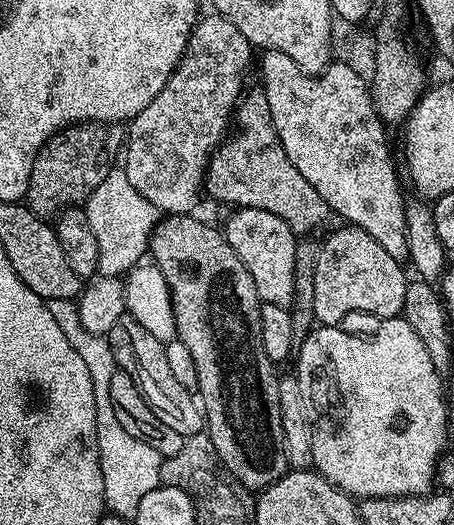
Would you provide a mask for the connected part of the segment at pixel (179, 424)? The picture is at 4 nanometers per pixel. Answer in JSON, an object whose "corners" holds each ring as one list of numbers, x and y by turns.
{"corners":[[126,312,116,320,105,337,112,348,118,369,133,376,147,403,159,413,161,424,169,424,173,432,184,436,200,433,204,429,205,418,201,413,200,403,193,397,190,389,177,384,168,365,165,343,157,340,157,336,145,332,145,328,141,328,141,324,137,324,137,320]]}

